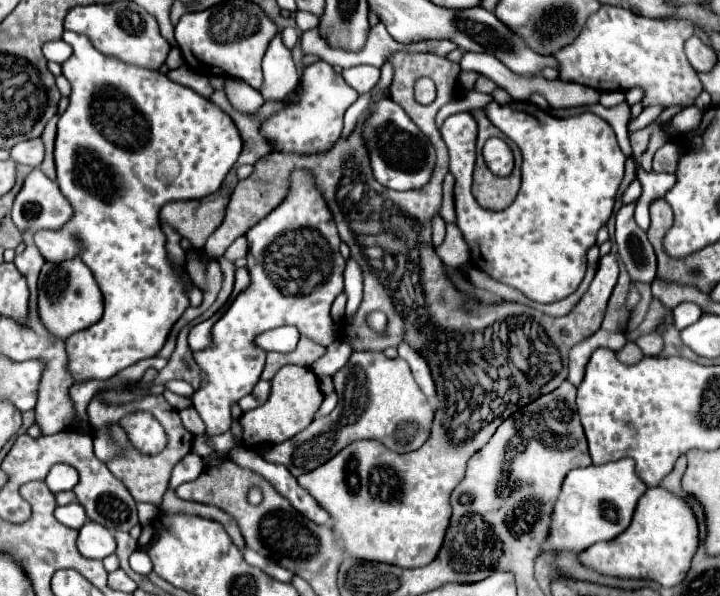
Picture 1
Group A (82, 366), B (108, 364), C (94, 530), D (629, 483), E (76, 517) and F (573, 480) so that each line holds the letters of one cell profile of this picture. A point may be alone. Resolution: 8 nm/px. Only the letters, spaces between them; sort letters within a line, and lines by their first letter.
A B
C
D F
E

